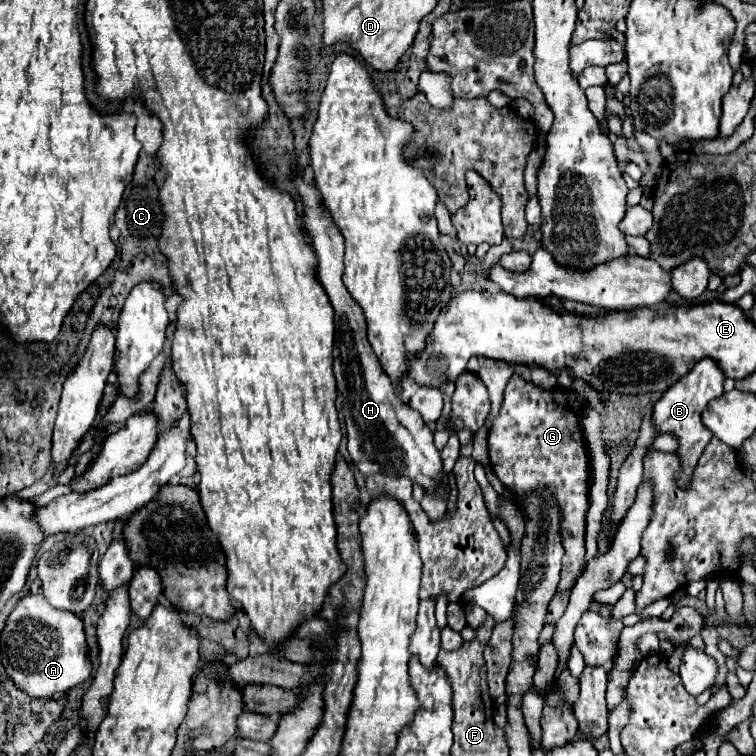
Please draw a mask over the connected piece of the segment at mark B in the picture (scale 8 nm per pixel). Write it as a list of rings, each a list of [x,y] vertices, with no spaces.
[[[704,358],[692,368],[692,372],[688,372],[688,376],[684,376],[684,380],[680,380],[680,384],[668,388],[668,392],[664,392],[664,396],[654,404],[654,422],[660,428],[660,432],[674,432],[680,438],[680,448],[678,448],[678,454],[682,458],[682,474],[678,478],[680,486],[686,486],[690,482],[696,460],[712,440],[712,432],[708,432],[708,428],[704,428],[704,424],[700,422],[700,412],[712,398],[724,394],[722,384],[724,384],[724,372],[720,372],[716,360]]]

